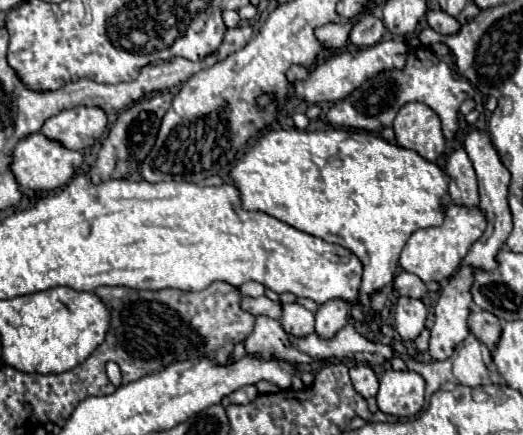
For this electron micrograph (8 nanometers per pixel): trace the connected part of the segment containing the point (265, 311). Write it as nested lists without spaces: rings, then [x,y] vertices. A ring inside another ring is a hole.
[[[245,296],[241,306],[253,316],[269,316],[269,318],[275,318],[275,320],[279,320],[281,312],[283,312],[283,304],[281,302],[273,302],[267,296],[259,296],[259,298]]]

